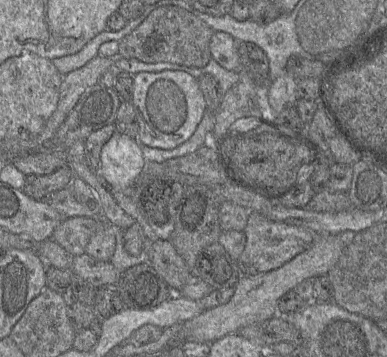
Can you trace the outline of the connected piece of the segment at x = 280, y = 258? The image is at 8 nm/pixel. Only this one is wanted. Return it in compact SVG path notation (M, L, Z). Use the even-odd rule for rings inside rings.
M250 212L243 232L246 244L238 260L242 275L259 275L278 269L316 242L316 236L310 230L272 221L259 212Z

